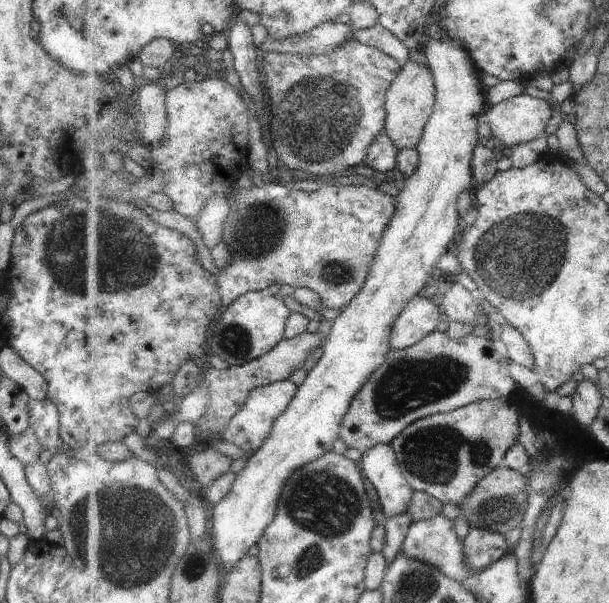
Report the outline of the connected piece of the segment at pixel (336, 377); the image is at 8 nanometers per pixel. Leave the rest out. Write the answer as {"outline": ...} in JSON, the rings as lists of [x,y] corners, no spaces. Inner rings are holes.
{"outline":[[[438,31],[428,35],[425,45],[425,55],[429,68],[433,72],[437,85],[437,103],[433,116],[426,124],[421,143],[417,145],[420,154],[419,166],[413,176],[407,176],[404,187],[396,196],[397,208],[391,217],[391,222],[385,229],[381,243],[373,257],[372,268],[369,269],[368,281],[364,289],[343,309],[343,312],[331,323],[331,330],[326,337],[323,353],[317,364],[308,372],[303,383],[298,387],[290,405],[278,416],[270,435],[264,440],[262,447],[256,450],[242,470],[239,471],[231,492],[222,501],[210,508],[208,528],[213,535],[216,555],[219,562],[232,569],[252,545],[264,535],[268,526],[274,521],[279,501],[290,475],[297,469],[328,453],[339,439],[341,427],[346,414],[350,411],[358,392],[366,385],[370,376],[382,365],[389,356],[391,333],[394,322],[401,316],[404,308],[412,301],[426,285],[435,280],[438,274],[438,263],[442,255],[448,251],[450,241],[456,235],[456,229],[463,226],[458,215],[458,200],[465,193],[472,193],[476,188],[475,177],[472,177],[472,157],[478,145],[478,127],[480,117],[486,113],[484,87],[475,63],[470,54],[448,37],[446,31]]]}

